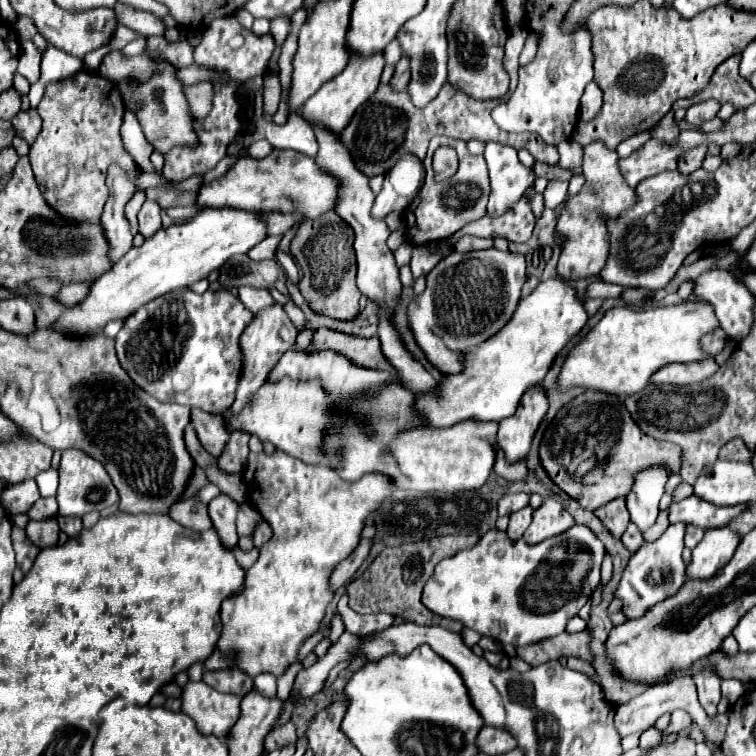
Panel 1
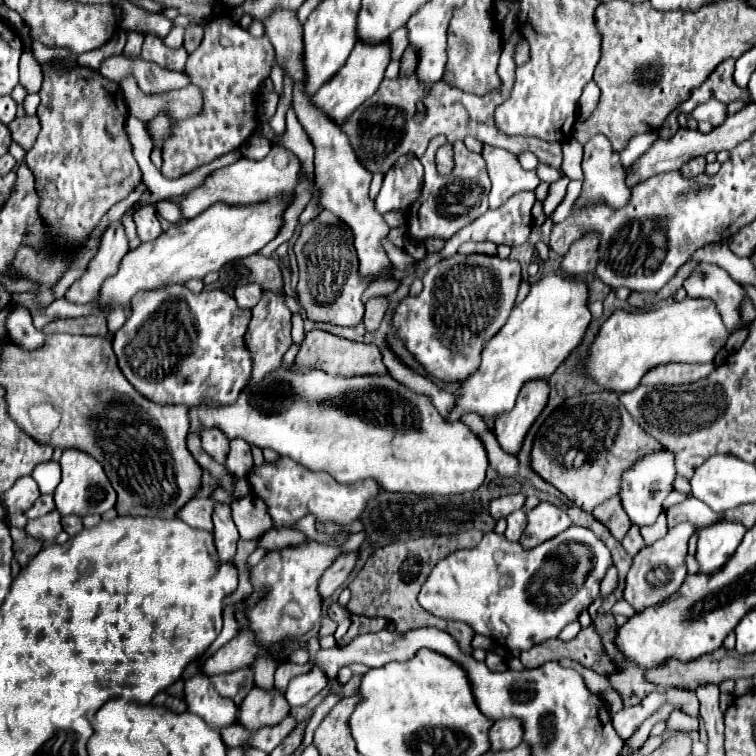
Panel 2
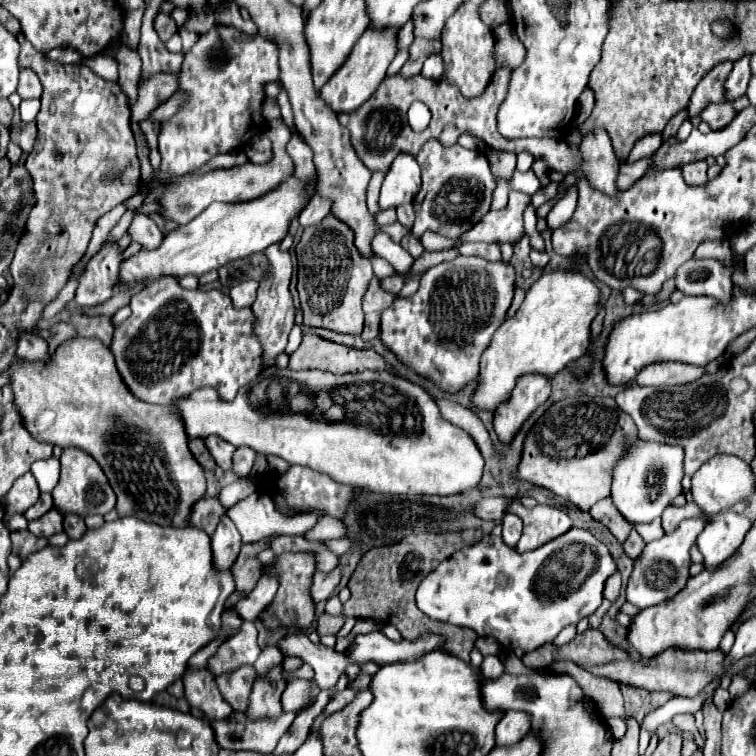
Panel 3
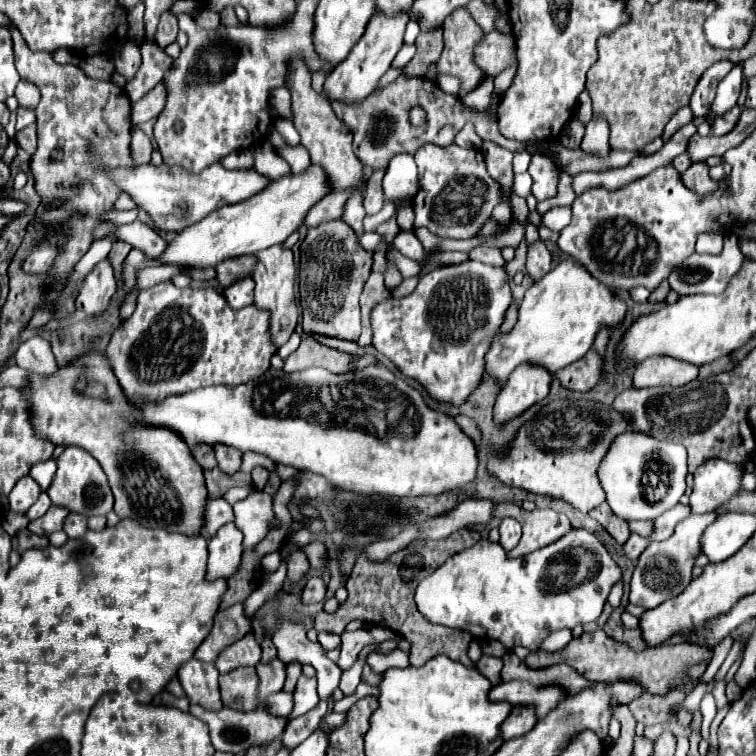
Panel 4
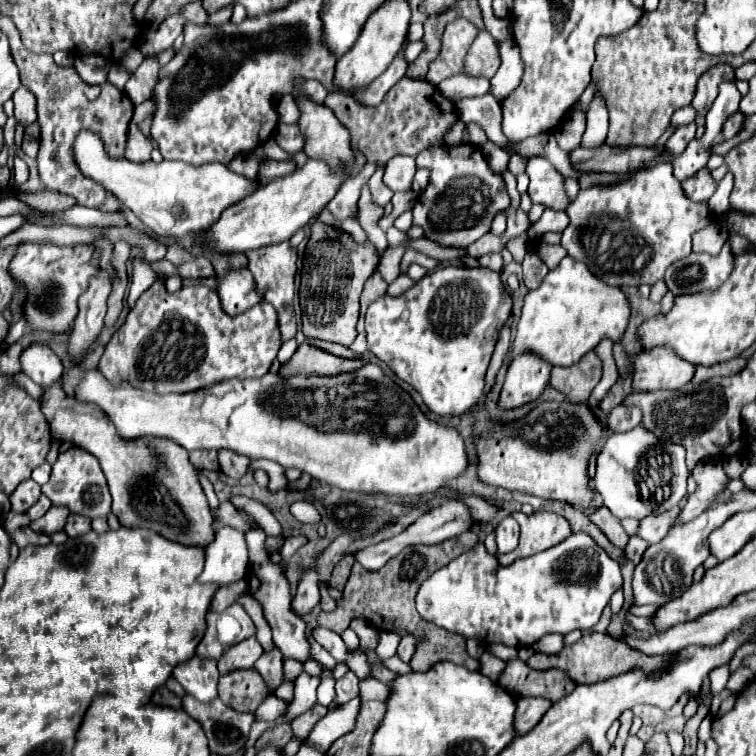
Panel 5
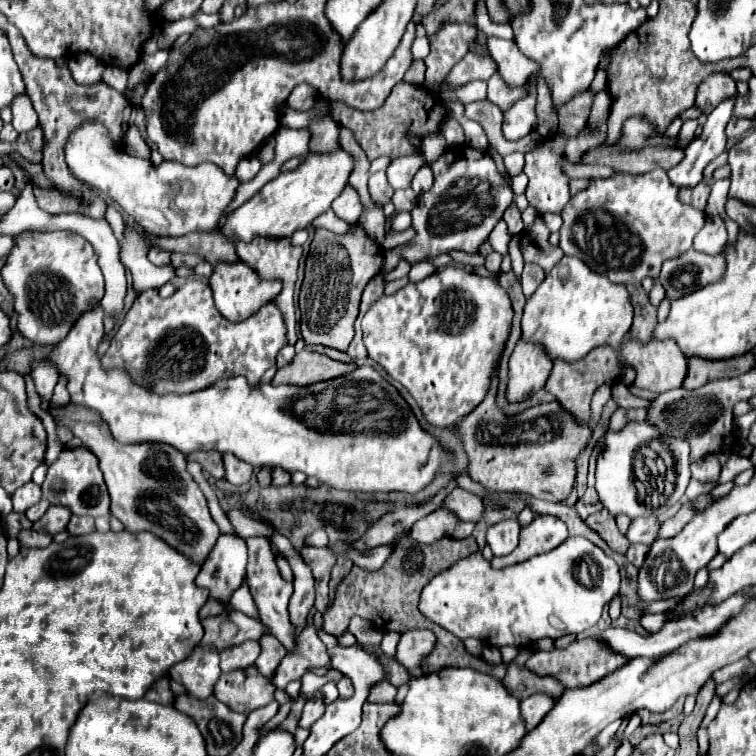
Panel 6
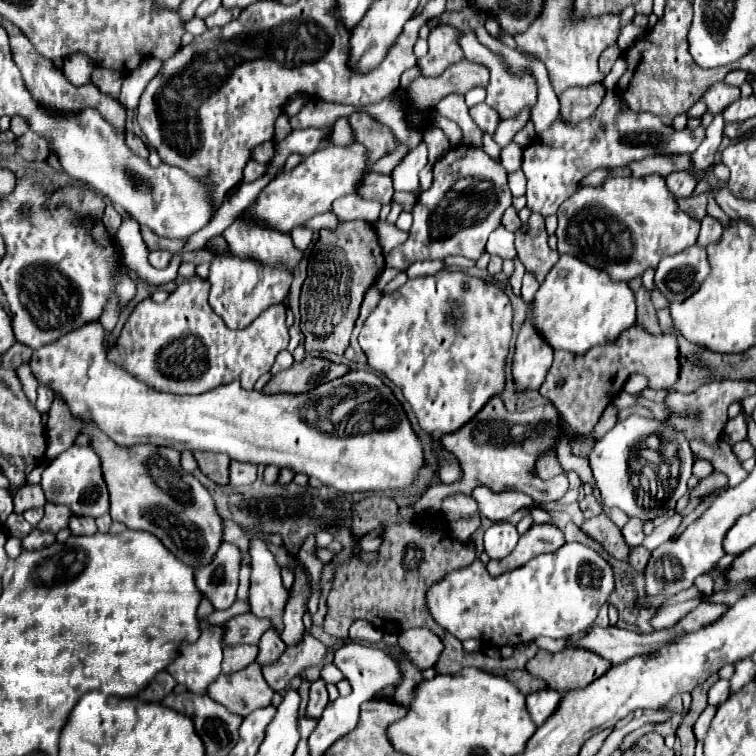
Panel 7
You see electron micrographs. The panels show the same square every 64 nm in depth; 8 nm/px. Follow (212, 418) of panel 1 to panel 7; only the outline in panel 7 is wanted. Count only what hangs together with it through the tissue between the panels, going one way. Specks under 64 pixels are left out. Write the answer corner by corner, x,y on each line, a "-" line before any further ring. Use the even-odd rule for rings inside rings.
230,460
230,486
246,486
256,480
256,464
240,464

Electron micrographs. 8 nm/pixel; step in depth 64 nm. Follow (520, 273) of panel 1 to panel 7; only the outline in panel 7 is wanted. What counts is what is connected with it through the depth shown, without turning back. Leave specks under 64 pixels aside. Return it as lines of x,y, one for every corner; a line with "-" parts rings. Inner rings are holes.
440,270
434,276
424,276
424,278
414,278
408,280
402,288
398,288
392,294
384,294
378,302
378,306
370,312
370,316
364,320
362,332
360,332
360,346
368,356
368,364
370,368
386,374
386,378
390,378
396,386
402,388
406,400
412,404
420,426
430,432
430,434
448,434
458,430
462,424
466,424
472,416
476,416
476,412
490,400
490,396
500,394
504,388
504,360
508,354
508,346
510,346
510,336
512,336
512,306
510,300
506,296
504,290
500,290
496,284
490,284
486,280
472,278
466,272
458,272
458,270

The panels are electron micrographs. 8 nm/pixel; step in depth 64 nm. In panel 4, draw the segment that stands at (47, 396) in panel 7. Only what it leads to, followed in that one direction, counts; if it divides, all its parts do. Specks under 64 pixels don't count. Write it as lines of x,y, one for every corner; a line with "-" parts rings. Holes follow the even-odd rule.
34,338
34,342
22,342
14,358
20,368
34,374
50,374
58,368
56,358
50,350
50,342
44,338

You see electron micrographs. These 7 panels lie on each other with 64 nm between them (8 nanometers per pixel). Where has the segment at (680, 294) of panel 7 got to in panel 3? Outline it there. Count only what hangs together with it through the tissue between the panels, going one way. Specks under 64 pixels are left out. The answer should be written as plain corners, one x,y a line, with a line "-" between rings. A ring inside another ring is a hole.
688,260
676,272
676,286
686,296
712,296
722,304
732,300
732,272
718,260

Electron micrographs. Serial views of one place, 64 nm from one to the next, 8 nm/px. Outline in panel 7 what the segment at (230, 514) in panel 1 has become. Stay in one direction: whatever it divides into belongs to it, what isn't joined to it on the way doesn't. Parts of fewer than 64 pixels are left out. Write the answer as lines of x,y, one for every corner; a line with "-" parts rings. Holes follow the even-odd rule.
224,540
216,552
216,558
196,572
196,588
212,602
216,610
224,610
234,604
240,564
240,548

